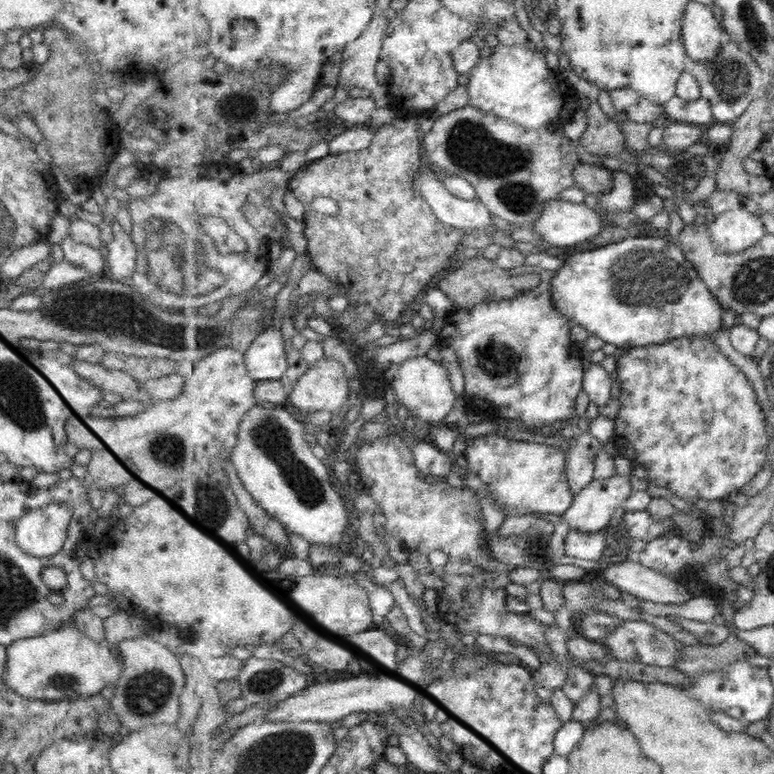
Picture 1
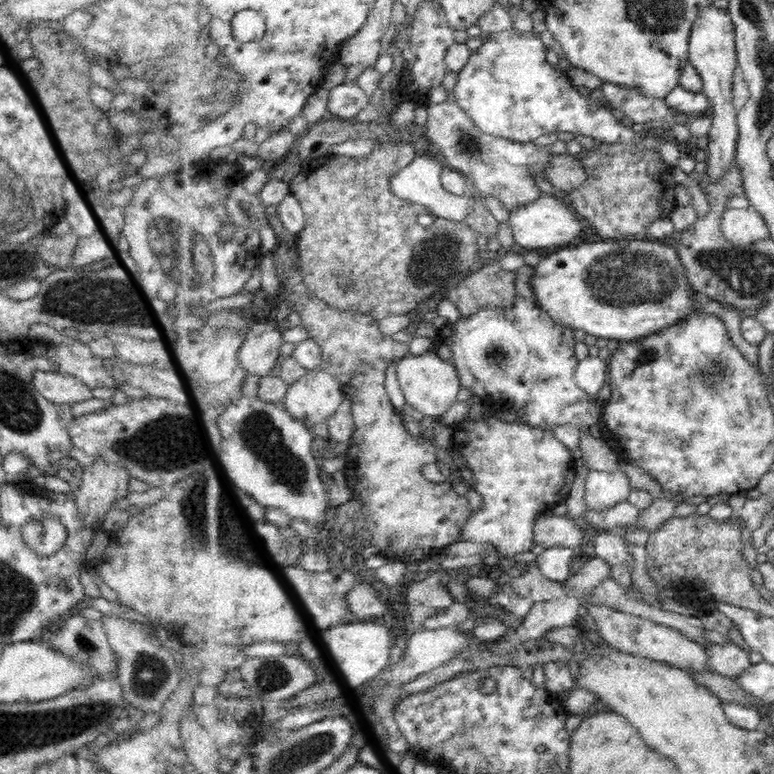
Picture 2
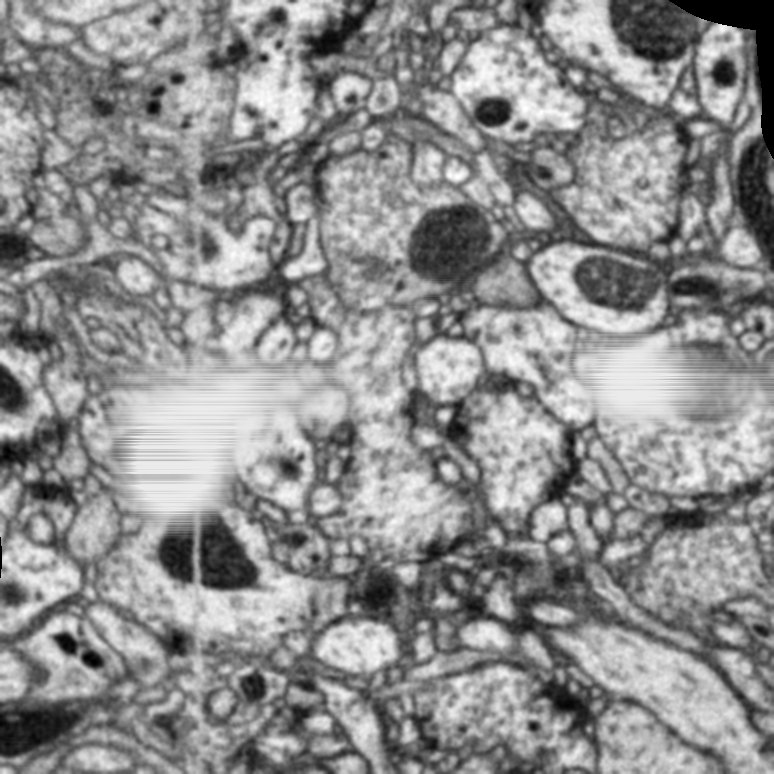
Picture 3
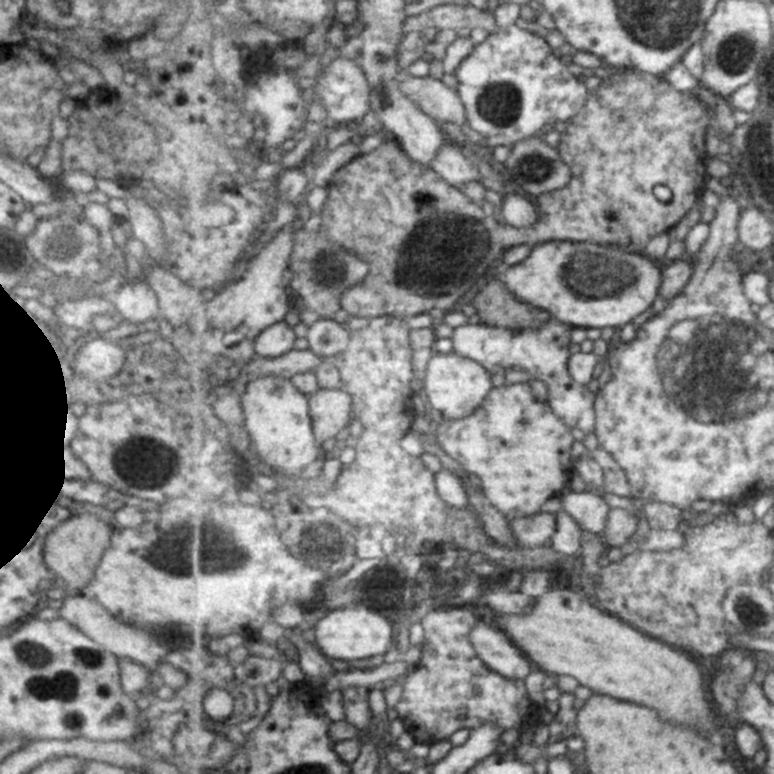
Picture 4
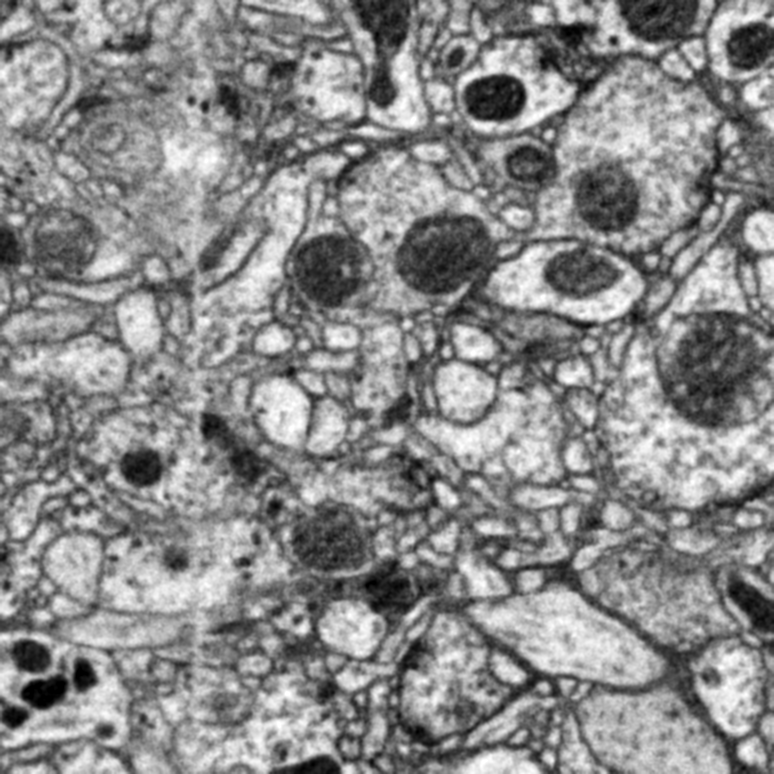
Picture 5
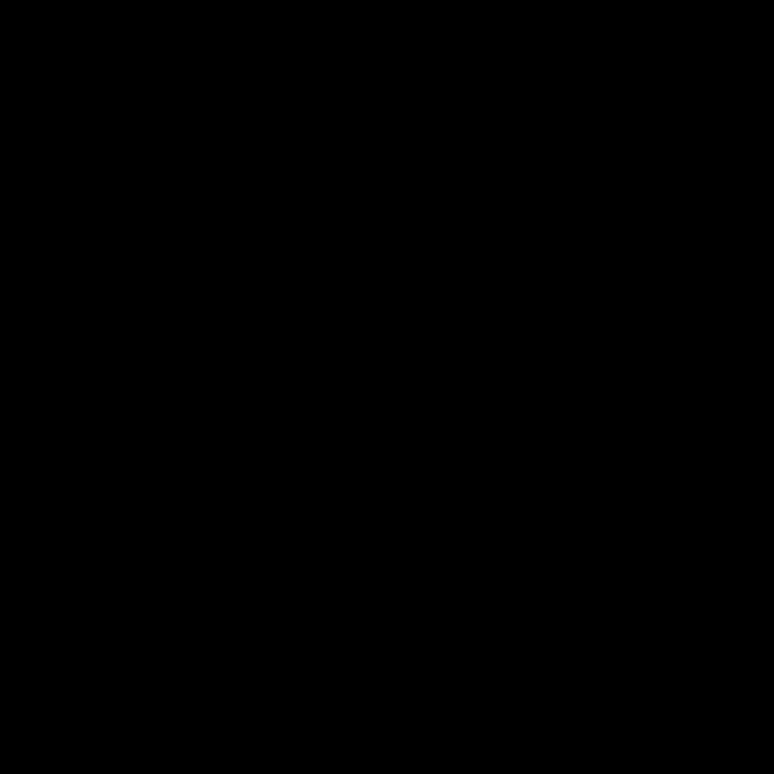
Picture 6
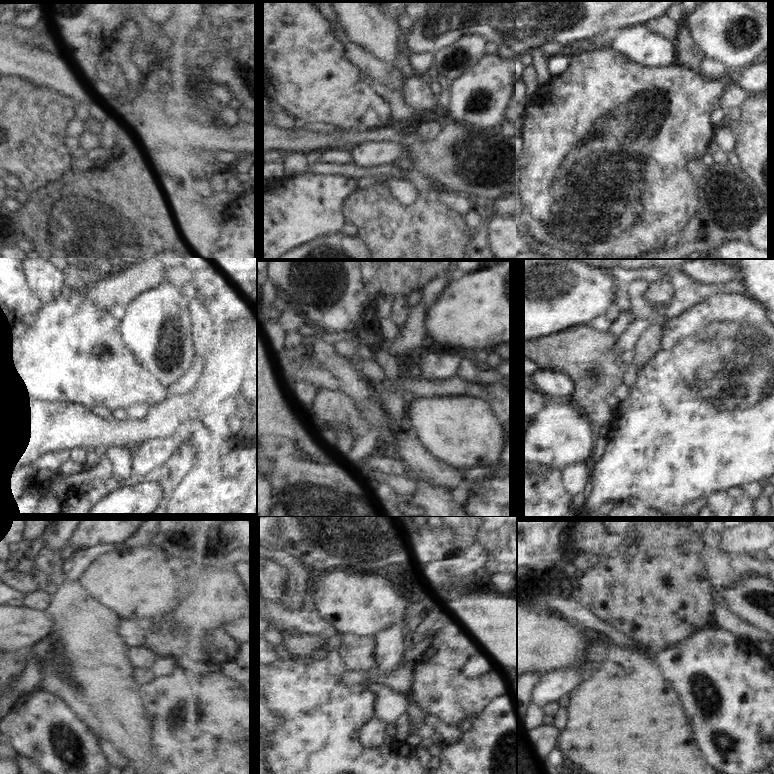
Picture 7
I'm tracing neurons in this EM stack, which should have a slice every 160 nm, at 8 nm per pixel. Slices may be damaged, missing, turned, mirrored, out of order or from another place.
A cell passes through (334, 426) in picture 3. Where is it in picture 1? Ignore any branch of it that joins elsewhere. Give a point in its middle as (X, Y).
(325, 388)

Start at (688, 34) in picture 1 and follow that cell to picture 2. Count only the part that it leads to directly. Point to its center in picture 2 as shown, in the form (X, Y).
(713, 53)

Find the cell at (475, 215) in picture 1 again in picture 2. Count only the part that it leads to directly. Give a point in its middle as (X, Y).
(421, 183)

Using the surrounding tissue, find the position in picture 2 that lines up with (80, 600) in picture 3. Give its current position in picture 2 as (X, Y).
(77, 600)

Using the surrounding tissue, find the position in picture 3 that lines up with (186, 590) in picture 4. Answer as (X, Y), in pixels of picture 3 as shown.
(188, 596)

